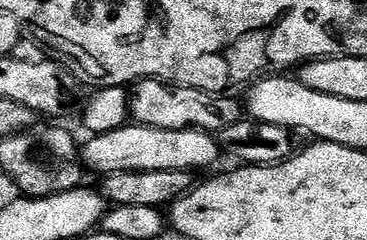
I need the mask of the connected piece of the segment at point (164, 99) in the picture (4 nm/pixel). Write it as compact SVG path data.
M146 79L136 82L128 90L129 116L138 125L179 131L204 129L206 133L220 134L221 130L243 120L243 105L233 95L218 96L202 89L189 89L186 85L170 85L164 81Z

